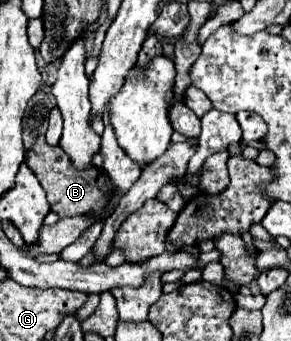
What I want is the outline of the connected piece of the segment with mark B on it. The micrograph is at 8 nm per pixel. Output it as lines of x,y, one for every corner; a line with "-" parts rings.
40,135
36,139
36,143
32,145
32,149
26,151
26,165
28,169
38,177
40,185
44,187
46,195
48,195
48,203
52,205
52,211
58,215
58,217
72,217
72,215
84,215
84,213
96,213
104,207
104,201
106,201
106,181
108,181
108,175
104,179
104,171
98,169
98,167
90,167
90,169
84,169
84,171
76,171
70,163
70,157
62,151
62,147
50,147
46,142
45,136

